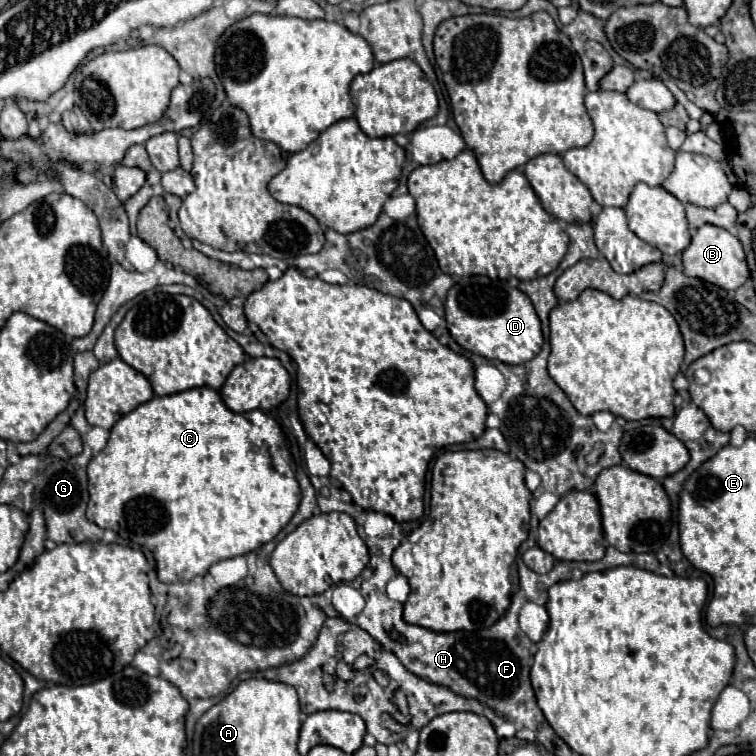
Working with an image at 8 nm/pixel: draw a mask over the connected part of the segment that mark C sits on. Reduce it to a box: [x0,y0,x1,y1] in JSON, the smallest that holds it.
[87,386,301,582]

